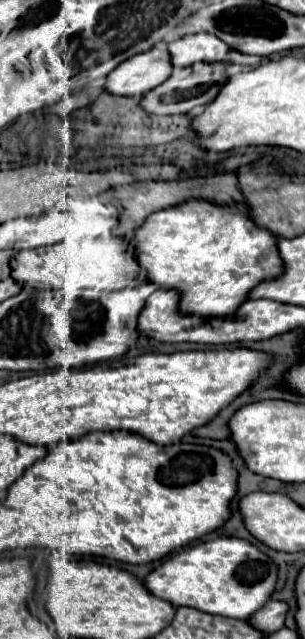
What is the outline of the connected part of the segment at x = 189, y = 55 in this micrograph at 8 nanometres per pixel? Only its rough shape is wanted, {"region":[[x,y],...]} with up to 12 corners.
{"region":[[188,34],[168,44],[172,62],[260,62],[214,34]]}

